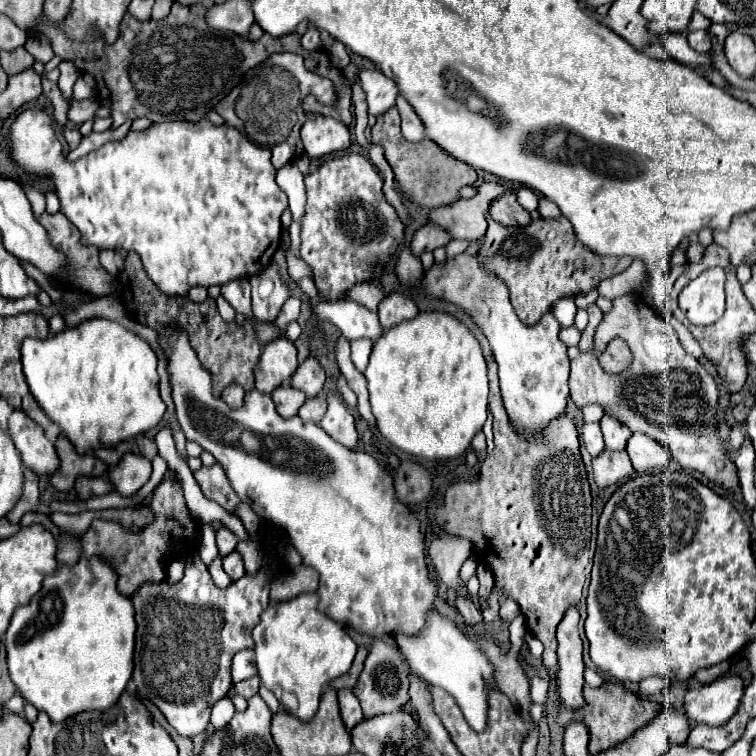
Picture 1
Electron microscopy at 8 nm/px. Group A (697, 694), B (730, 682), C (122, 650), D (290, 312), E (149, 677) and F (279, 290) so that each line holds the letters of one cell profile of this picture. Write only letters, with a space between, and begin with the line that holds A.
A B
C
D
E
F

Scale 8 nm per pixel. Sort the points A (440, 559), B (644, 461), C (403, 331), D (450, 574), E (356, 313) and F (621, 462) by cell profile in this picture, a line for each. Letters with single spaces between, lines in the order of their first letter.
A D
B
C
E
F

